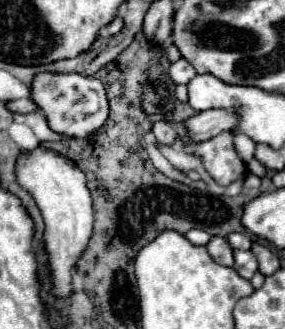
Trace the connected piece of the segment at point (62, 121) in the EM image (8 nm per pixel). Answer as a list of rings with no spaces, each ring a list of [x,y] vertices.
[[[39,73],[33,79],[31,93],[33,101],[45,113],[49,127],[59,135],[69,135],[77,139],[87,137],[89,133],[97,131],[109,115],[105,87],[95,77],[83,77],[79,73]]]

